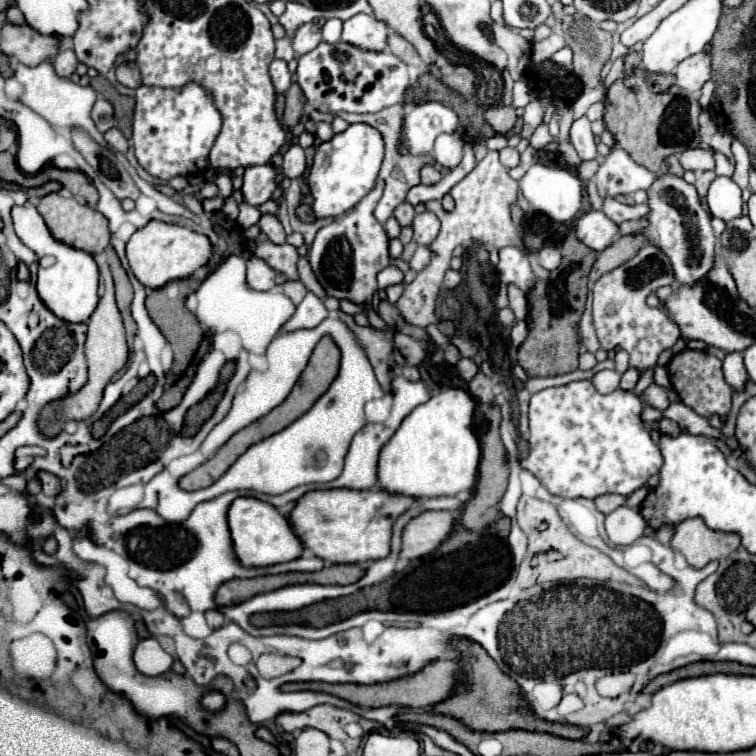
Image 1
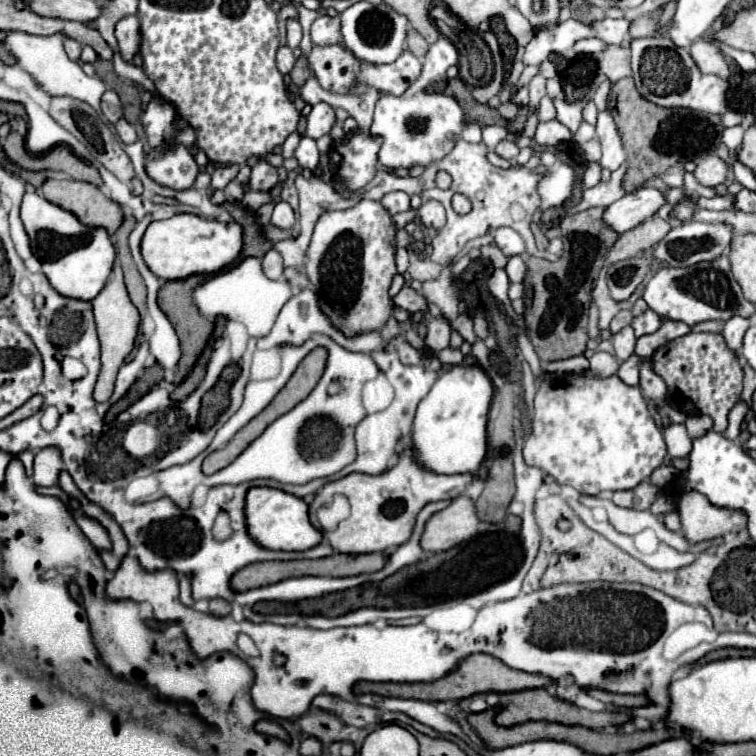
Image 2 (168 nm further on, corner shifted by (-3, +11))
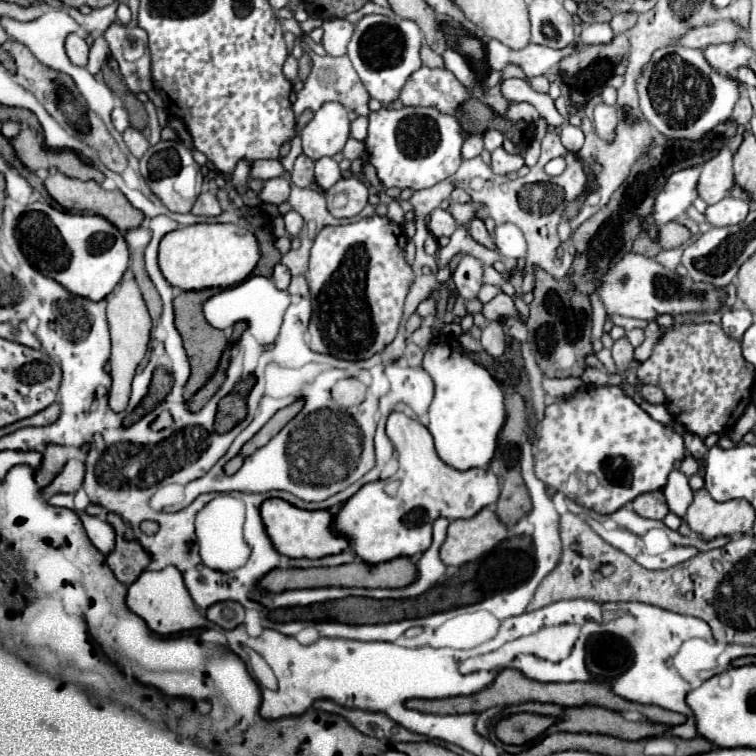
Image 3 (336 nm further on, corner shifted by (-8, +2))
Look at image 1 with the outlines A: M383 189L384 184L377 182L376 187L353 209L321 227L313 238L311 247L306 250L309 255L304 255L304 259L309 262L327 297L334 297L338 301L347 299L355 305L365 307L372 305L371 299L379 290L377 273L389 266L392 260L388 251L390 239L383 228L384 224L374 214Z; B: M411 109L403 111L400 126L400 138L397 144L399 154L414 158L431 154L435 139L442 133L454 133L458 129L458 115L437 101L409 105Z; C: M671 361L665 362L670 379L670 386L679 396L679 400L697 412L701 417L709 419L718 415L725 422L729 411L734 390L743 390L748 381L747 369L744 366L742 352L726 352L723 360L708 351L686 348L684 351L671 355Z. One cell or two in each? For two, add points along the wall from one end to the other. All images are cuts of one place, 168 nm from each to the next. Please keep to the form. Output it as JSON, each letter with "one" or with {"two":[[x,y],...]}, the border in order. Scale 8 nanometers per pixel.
{"A":"one","B":"one","C":{"two":[[722,360],[721,369],[723,377],[734,389]]}}

